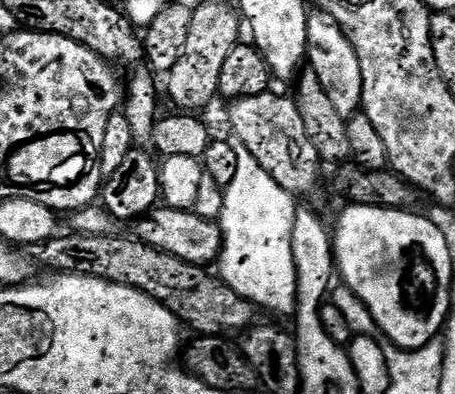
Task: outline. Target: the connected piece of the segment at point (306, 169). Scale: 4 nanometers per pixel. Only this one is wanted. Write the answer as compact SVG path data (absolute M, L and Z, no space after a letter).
M270 90L263 94L255 94L251 98L232 101L229 107L229 124L233 127L233 136L247 150L251 150L251 158L283 186L290 196L300 198L309 196L317 188L321 180L323 161L315 150L311 138L307 138L307 129L303 126L303 118L299 118L296 99L276 96Z

